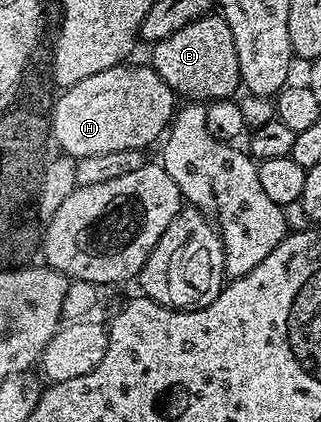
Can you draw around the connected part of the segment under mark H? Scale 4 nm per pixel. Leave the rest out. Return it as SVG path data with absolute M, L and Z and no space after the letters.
M120 64L109 67L107 71L98 72L75 84L69 92L58 95L59 103L53 106L51 129L53 138L59 141L59 146L64 155L72 159L92 158L105 152L118 150L143 150L150 142L158 143L161 135L168 129L173 115L176 113L177 95L174 90L161 80L161 76L150 65L129 66Z

